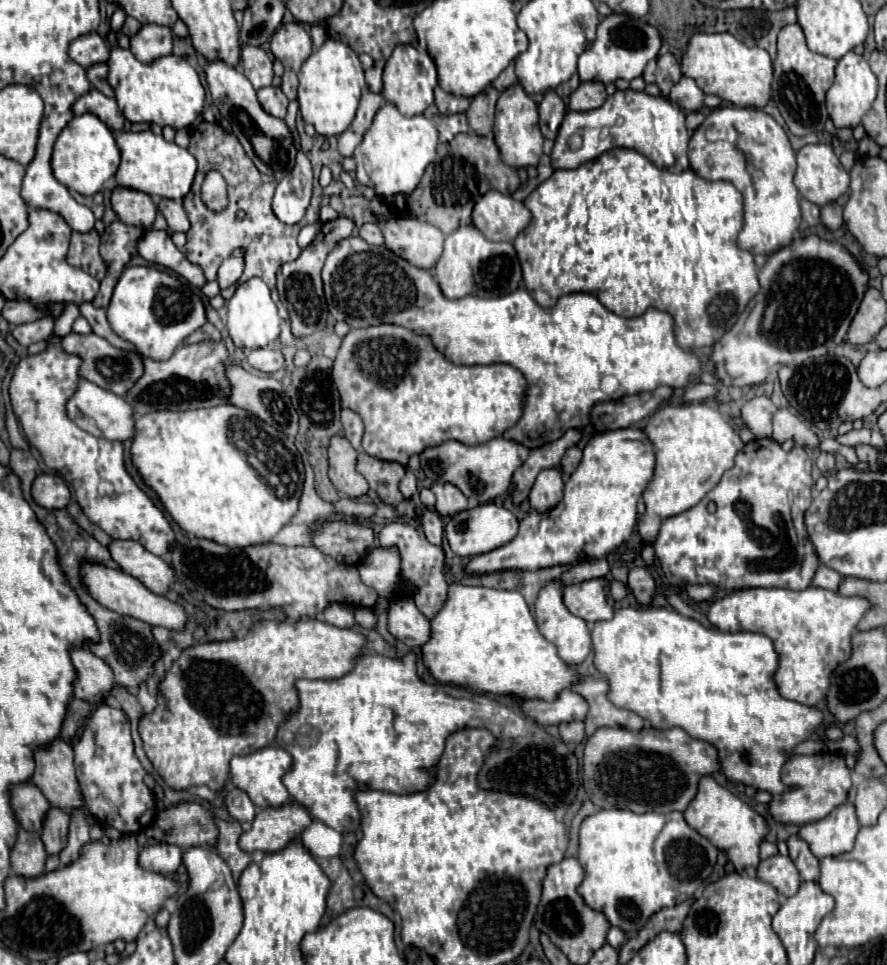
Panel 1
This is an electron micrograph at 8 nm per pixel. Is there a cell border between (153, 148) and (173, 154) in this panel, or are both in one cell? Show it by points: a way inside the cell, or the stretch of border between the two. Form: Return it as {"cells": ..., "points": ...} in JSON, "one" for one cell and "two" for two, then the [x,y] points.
{"cells":"one","points":[[163,152]]}

